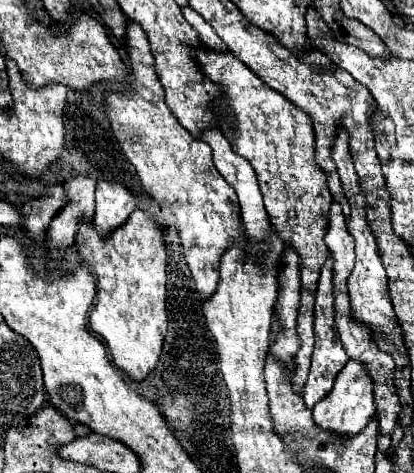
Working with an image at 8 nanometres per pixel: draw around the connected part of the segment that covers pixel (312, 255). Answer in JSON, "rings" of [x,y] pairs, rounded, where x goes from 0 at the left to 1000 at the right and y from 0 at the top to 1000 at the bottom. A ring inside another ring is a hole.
{"rings":[[[476,101],[471,127],[486,152],[529,182],[534,199],[514,216],[514,237],[529,249],[534,279],[558,300],[563,317],[601,338],[611,351],[630,410],[640,423],[640,444],[669,482],[688,516],[708,520],[727,545],[727,647],[717,668],[722,710],[732,719],[717,744],[717,795],[708,825],[727,829],[756,744],[756,651],[761,651],[761,609],[771,592],[775,562],[795,541],[795,524],[780,512],[795,431],[804,423],[790,376],[761,342],[761,283],[746,245],[693,211],[679,195],[650,186],[621,156],[611,156],[577,123],[558,110],[524,110],[505,101]],[[563,254],[563,266],[548,258]]]}

